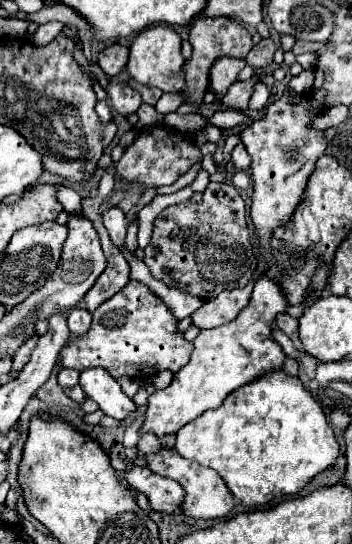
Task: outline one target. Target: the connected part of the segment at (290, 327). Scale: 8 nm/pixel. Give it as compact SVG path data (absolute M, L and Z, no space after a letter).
M281 314L281 316L277 318L277 324L279 324L279 328L293 340L293 344L295 344L297 348L301 348L301 342L299 342L299 338L297 338L297 318L293 318L293 316L289 316L289 314Z

